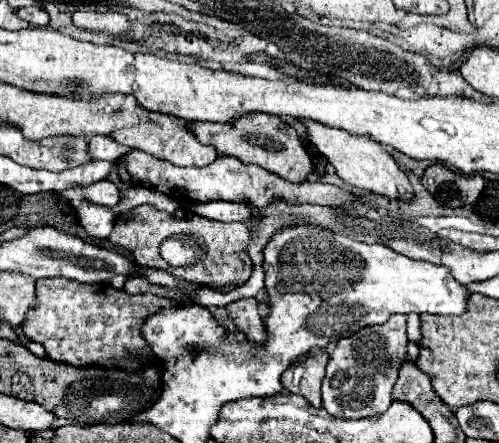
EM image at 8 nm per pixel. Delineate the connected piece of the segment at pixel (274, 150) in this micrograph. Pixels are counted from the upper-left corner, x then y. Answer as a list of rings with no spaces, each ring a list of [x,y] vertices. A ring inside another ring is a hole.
[[[244,114],[232,122],[186,122],[186,128],[198,138],[200,144],[214,146],[220,156],[234,156],[242,162],[258,164],[288,182],[302,182],[312,172],[310,156],[296,130],[278,116]]]

